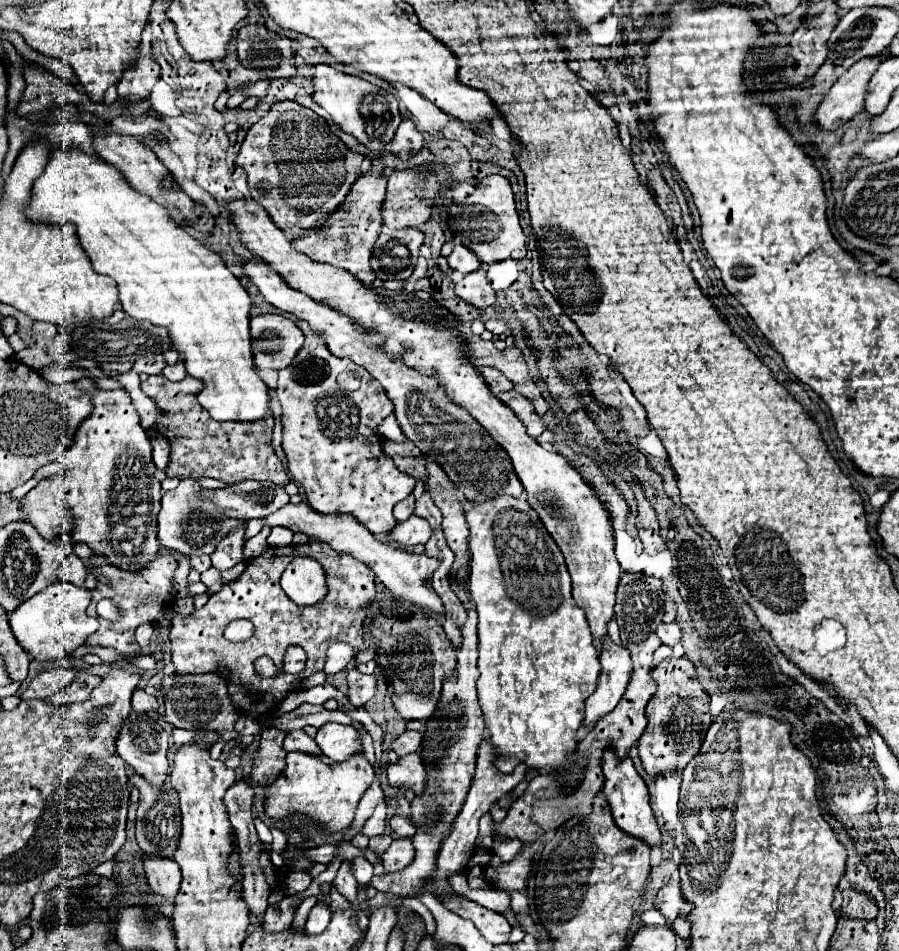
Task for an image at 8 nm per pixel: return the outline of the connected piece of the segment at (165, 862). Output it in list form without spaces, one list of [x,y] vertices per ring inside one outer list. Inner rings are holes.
[[[159,855],[143,857],[143,861],[145,861],[145,871],[147,871],[147,881],[151,891],[167,901],[173,901],[181,885],[179,865],[173,859],[165,859]]]

